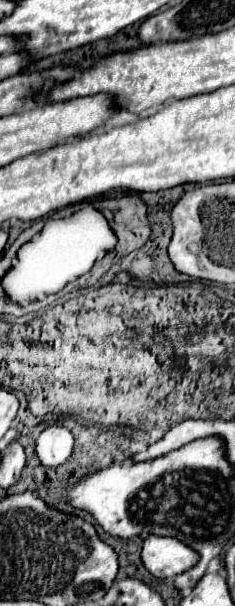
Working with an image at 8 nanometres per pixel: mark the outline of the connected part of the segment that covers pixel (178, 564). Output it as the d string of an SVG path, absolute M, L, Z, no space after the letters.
M146 535L140 557L144 567L158 579L176 577L198 561L196 551L192 551L178 539L158 535Z

